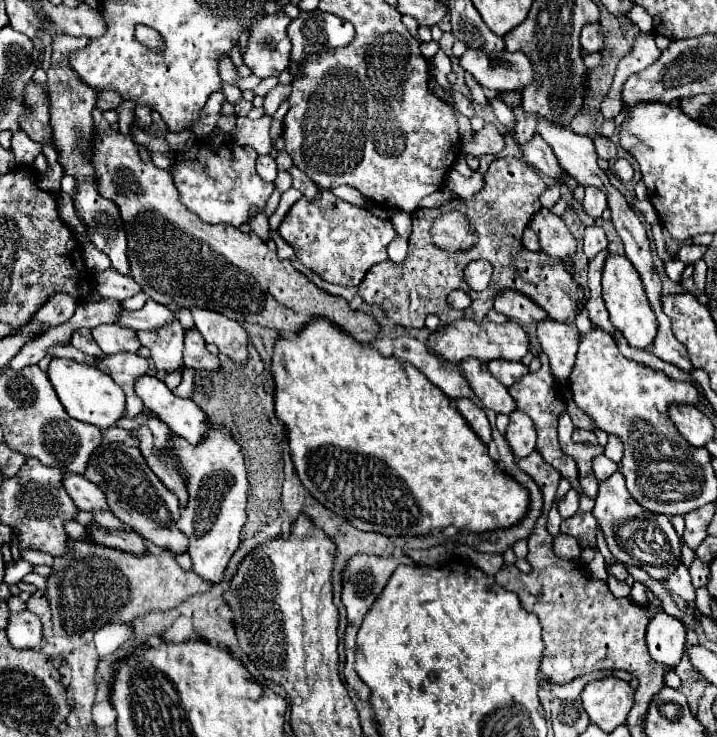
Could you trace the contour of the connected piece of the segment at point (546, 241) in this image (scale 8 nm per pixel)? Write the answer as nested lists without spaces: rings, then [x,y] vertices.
[[[540,208],[536,216],[532,216],[530,228],[538,234],[542,252],[552,258],[570,258],[576,252],[576,240],[562,222],[560,216],[552,214],[550,208]]]

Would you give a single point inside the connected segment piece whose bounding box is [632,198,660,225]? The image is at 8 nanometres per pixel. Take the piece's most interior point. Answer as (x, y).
(648, 211)

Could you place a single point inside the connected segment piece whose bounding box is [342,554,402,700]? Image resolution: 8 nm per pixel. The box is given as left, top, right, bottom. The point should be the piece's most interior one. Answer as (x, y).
(365, 576)

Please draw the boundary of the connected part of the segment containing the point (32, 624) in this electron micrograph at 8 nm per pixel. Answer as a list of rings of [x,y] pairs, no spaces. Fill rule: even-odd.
[[[32,612],[10,614],[10,624],[6,628],[8,640],[14,648],[40,648],[42,646],[42,624]]]

